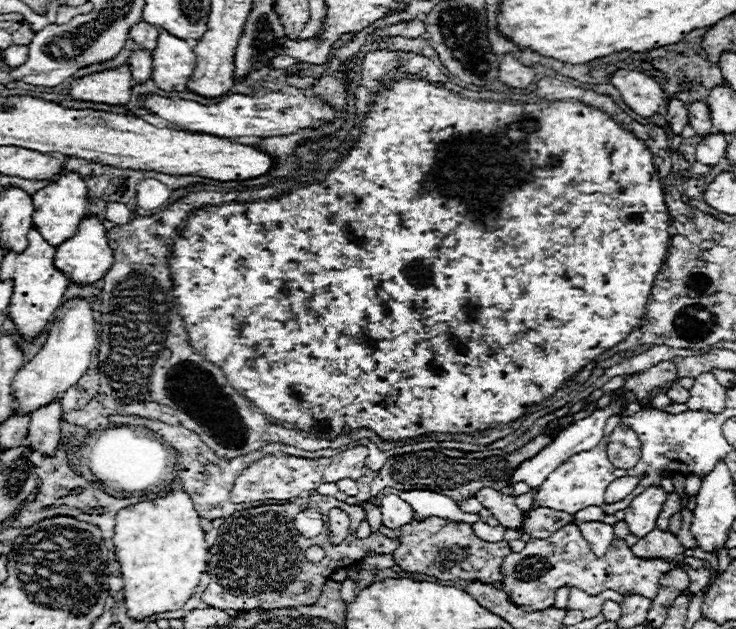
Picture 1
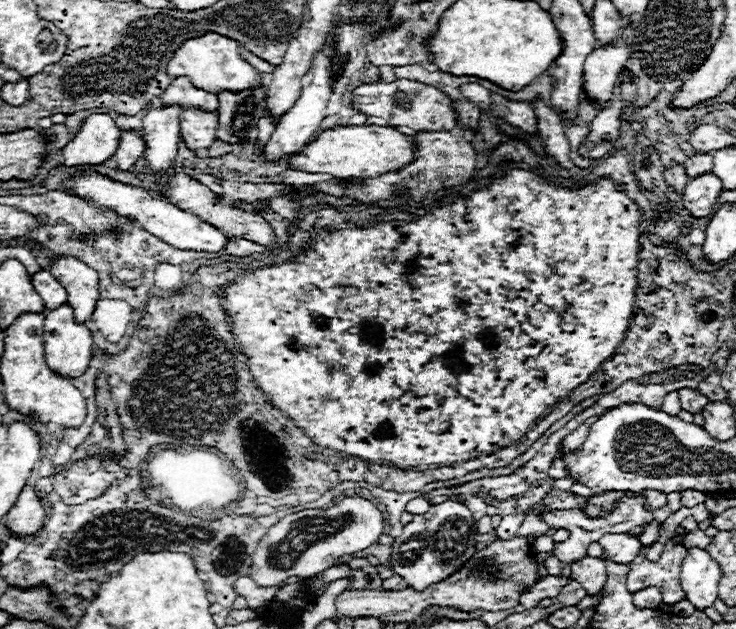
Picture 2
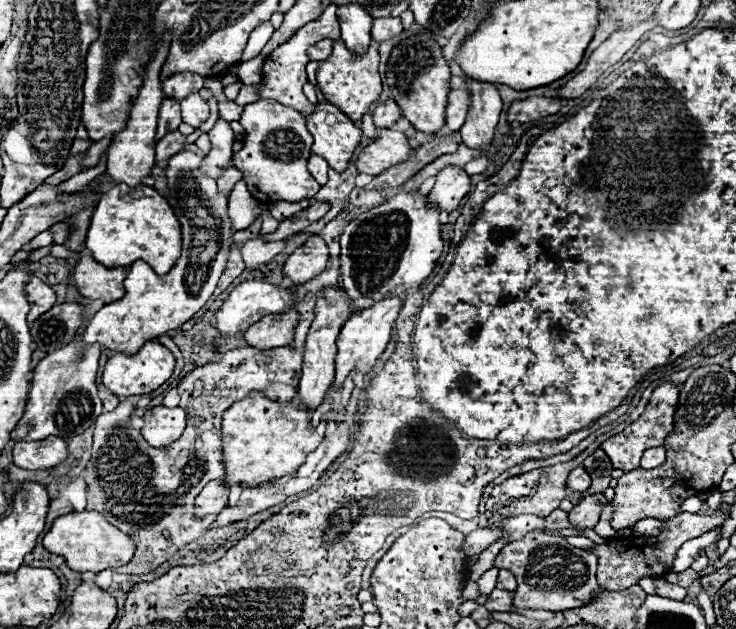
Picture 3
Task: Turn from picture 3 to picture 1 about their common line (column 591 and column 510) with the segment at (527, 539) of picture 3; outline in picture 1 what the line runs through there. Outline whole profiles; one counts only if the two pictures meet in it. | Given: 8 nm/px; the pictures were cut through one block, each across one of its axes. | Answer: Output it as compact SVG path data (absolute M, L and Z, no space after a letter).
M566 524L566 528L560 528L544 540L530 538L522 552L508 554L500 564L498 588L506 592L510 602L530 612L554 606L554 596L560 586L574 586L592 596L610 588L620 594L640 594L652 600L658 594L658 578L672 568L676 566L666 560L642 560L634 556L624 540L612 540L606 554L598 558L592 554L578 526Z

